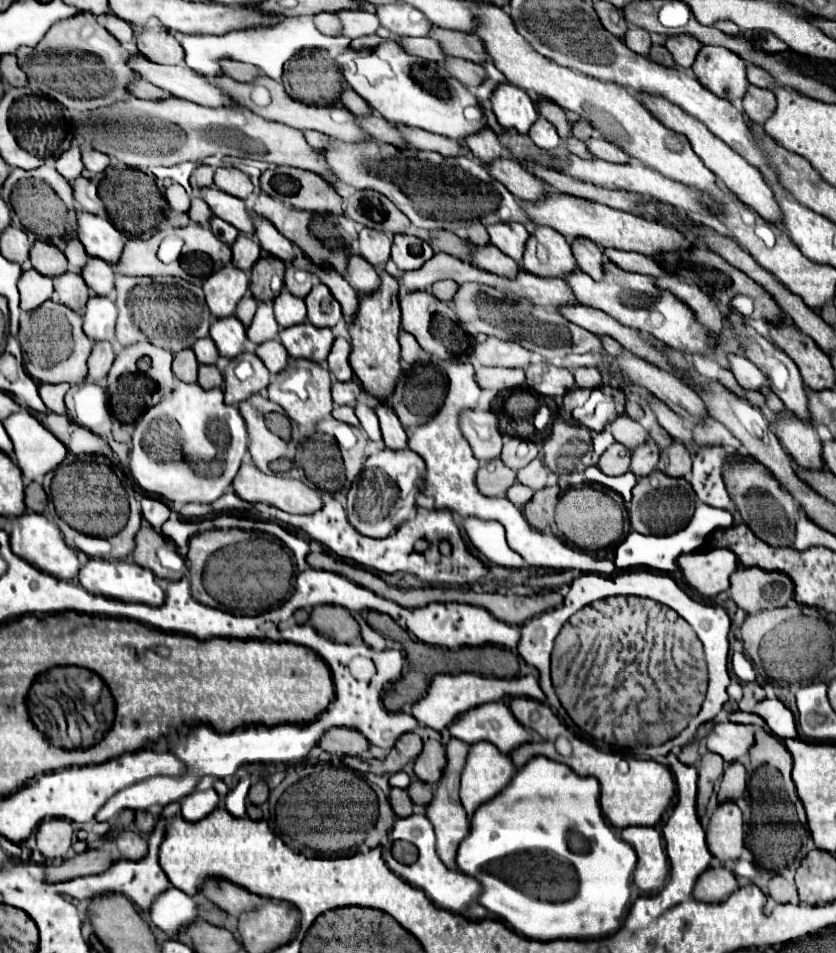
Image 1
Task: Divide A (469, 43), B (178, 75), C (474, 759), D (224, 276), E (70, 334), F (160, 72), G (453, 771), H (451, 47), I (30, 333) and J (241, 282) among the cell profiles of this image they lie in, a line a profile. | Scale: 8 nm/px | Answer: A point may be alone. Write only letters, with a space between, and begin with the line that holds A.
A H
B F
C
D J
E I
G

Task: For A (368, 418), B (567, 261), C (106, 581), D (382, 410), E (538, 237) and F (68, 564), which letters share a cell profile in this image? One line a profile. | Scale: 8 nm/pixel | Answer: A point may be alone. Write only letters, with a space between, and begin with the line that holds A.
A
B E
C
D
F

